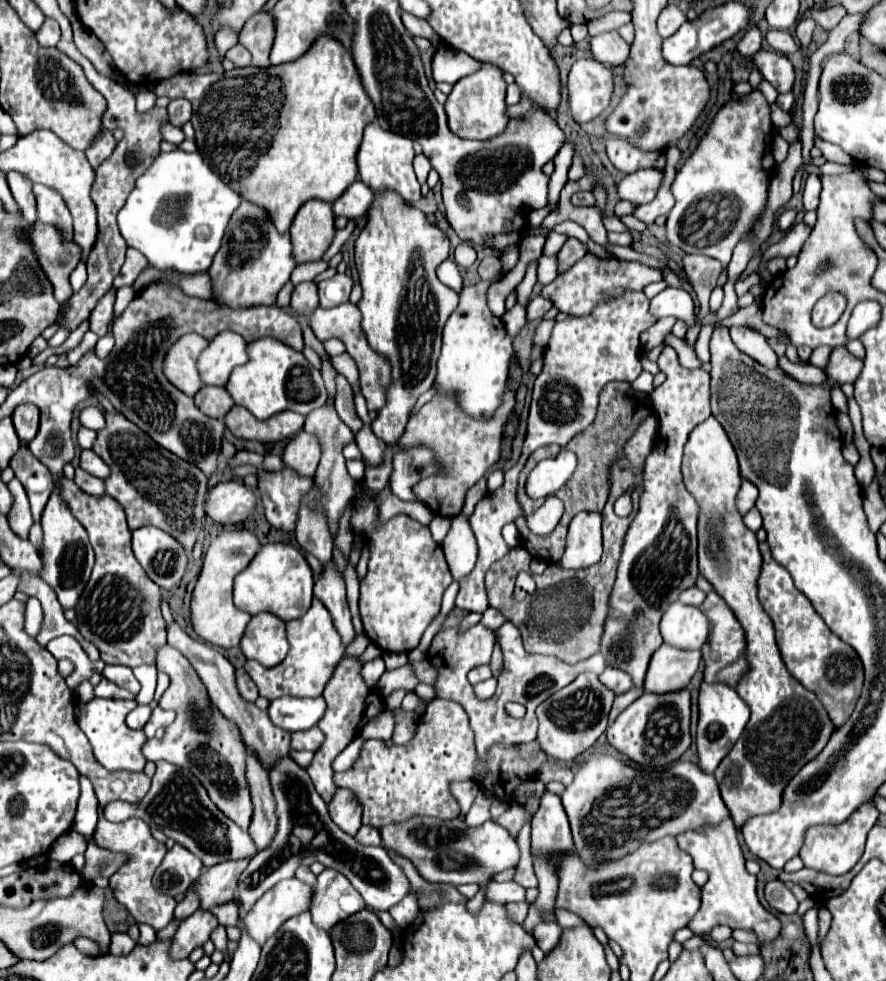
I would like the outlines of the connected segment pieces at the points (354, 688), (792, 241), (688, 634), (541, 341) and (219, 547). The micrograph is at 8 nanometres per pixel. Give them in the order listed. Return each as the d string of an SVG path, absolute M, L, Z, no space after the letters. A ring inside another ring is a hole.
M343 657L335 669L335 675L331 677L329 685L323 691L327 709L325 709L325 717L321 717L317 727L323 731L325 741L323 741L321 749L315 751L315 757L313 757L311 765L307 767L307 773L325 803L331 801L331 797L337 789L337 785L333 783L333 767L331 767L333 759L359 735L361 727L369 721L369 717L373 719L385 711L385 699L381 697L381 693L377 693L377 687L369 687L363 681L361 667L363 667L363 663L357 657Z
M795 223L785 233L785 237L779 243L773 243L773 245L769 245L769 249L765 249L763 257L769 261L769 259L775 259L775 257L791 257L791 255L797 255L801 251L803 243L807 241L809 233L811 233L811 227L807 227L805 223Z
M675 601L661 619L661 635L677 649L701 649L709 635L709 621L697 607Z
M539 321L539 325L535 327L535 337L533 337L535 347L545 347L545 343L551 337L553 325L555 325L555 321Z
M247 529L223 531L221 535L211 539L209 549L203 559L203 569L199 573L199 579L193 589L193 597L191 597L191 627L203 641L223 647L223 649L231 649L239 645L251 615L245 611L239 611L233 605L233 599L231 599L233 579L237 573L241 573L251 563L259 547L261 545L257 537Z

